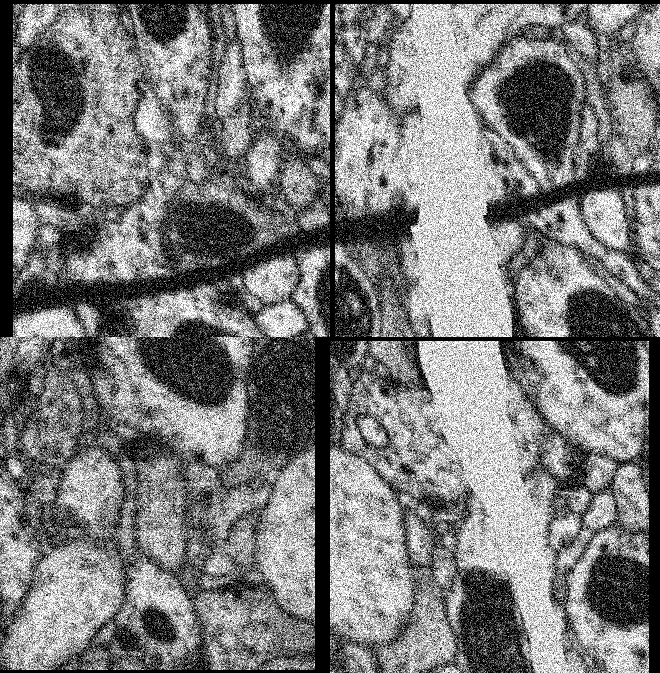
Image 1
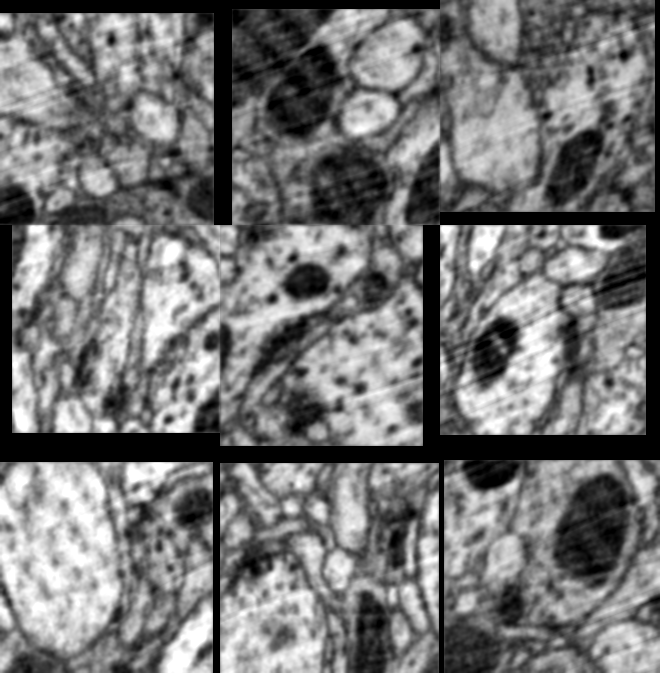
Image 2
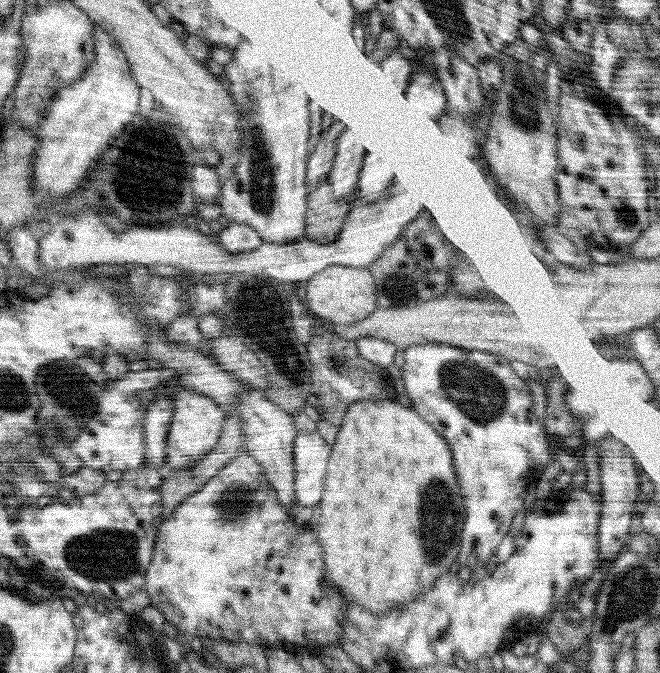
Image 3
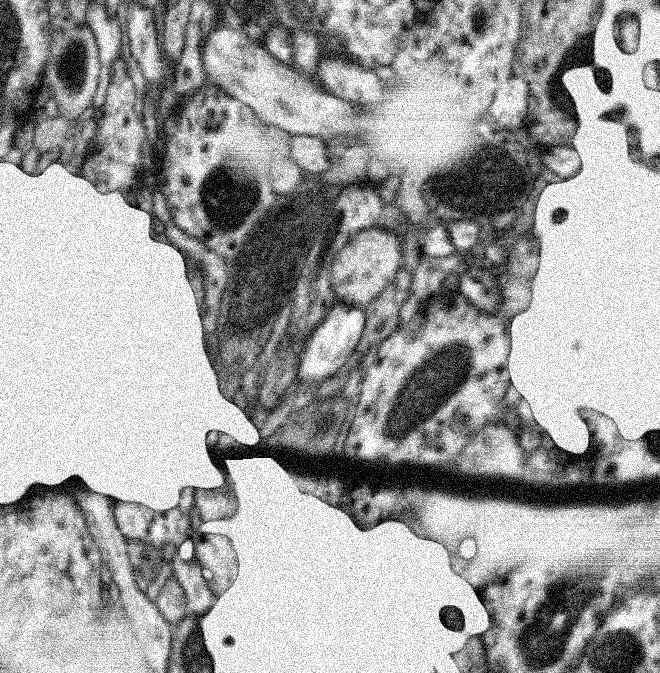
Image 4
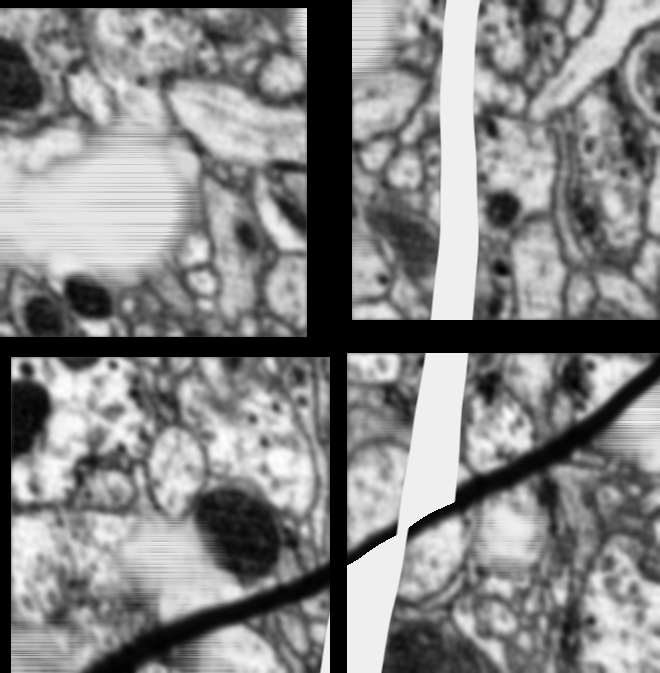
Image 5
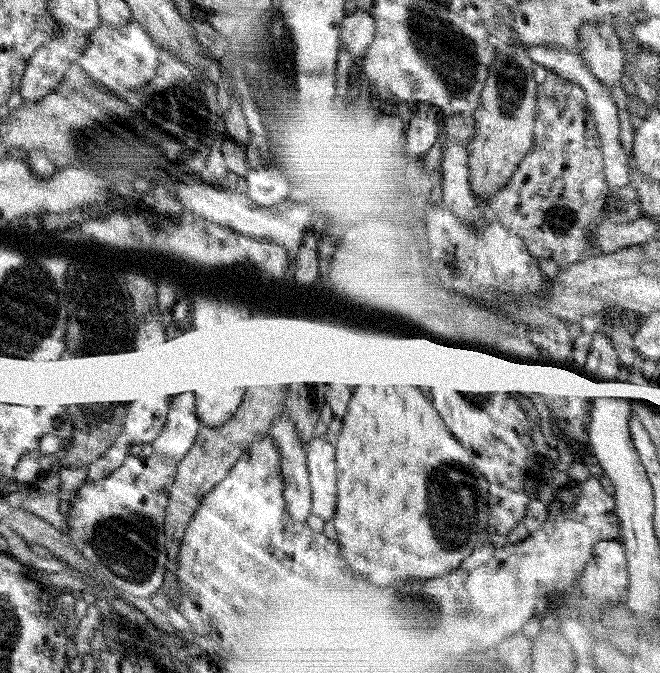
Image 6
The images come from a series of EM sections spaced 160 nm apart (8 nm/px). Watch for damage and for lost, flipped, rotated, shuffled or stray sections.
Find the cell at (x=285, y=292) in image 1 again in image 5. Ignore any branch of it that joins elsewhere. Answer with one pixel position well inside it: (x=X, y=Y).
(x=298, y=289)

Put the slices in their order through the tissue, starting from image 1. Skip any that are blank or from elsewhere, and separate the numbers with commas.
1, 2, 4, 5, 3, 6

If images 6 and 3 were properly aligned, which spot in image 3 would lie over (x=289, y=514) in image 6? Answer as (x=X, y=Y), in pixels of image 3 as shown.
(x=278, y=514)

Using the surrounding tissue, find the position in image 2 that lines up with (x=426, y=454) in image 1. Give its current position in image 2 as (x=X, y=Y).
(x=602, y=428)

